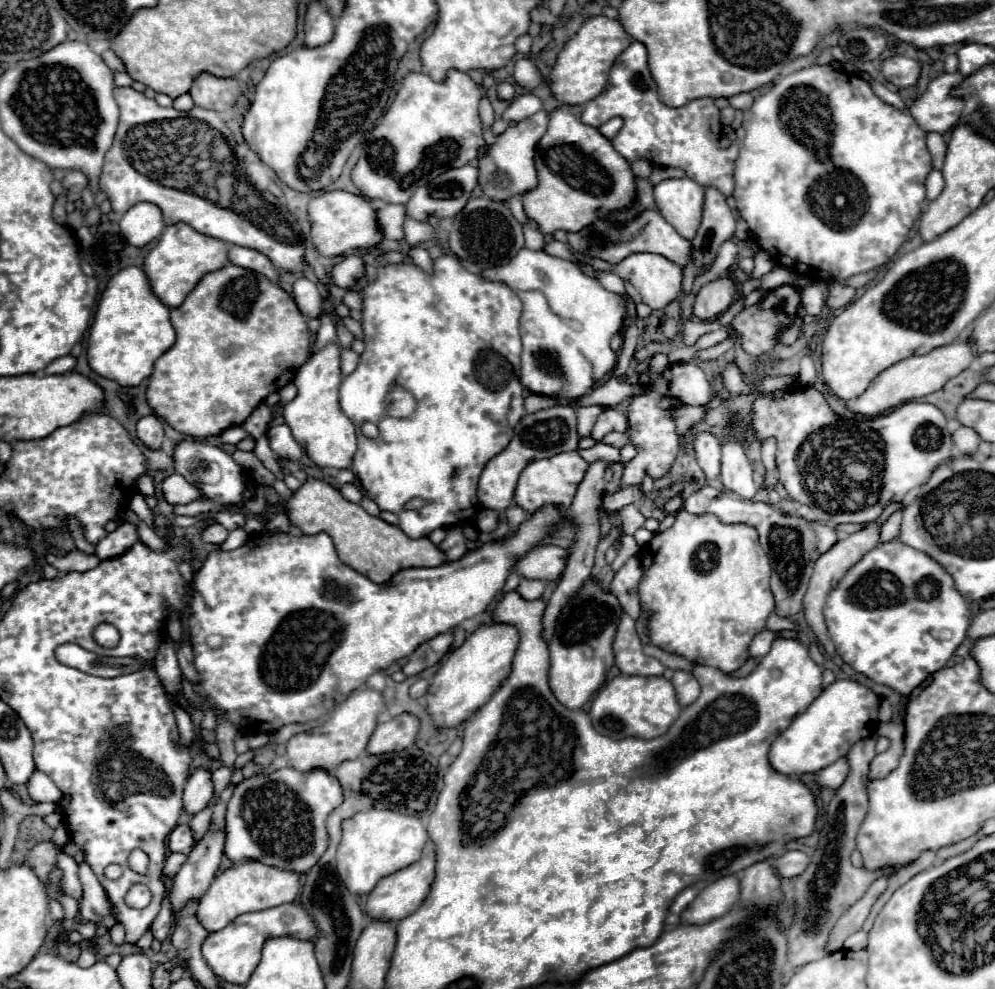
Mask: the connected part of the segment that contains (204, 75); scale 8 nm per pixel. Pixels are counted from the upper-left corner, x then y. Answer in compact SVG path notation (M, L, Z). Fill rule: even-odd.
M201 72L193 80L189 94L191 94L195 106L217 110L217 112L231 108L237 102L237 98L241 96L237 76L219 78L209 72Z

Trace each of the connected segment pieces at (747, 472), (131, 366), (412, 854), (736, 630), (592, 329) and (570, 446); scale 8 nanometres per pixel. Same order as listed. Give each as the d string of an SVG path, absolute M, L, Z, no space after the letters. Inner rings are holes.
M725 440L723 442L723 486L741 498L749 500L757 492L753 484L753 466L745 454L741 442Z
M139 266L119 270L103 290L89 330L87 358L91 370L121 386L139 386L151 376L155 360L175 344L175 330L169 322L169 308L153 294L147 274Z
M373 808L367 812L357 812L355 816L343 820L341 830L343 838L337 846L337 866L341 880L353 894L371 892L383 876L389 876L391 872L407 868L407 864L419 860L421 850L429 840L427 828L417 816L407 816L395 810Z
M679 510L675 524L669 530L655 534L651 542L641 548L641 566L643 578L639 584L639 596L641 606L651 612L651 618L647 620L651 644L723 672L735 672L745 664L749 658L749 642L765 628L765 620L775 608L769 590L771 564L753 526L723 524L715 514L697 516Z
M523 248L511 258L509 264L489 268L483 272L483 276L487 280L505 282L522 300L519 332L523 352L519 380L533 394L551 398L579 398L593 386L593 382L601 380L615 368L617 354L611 350L609 342L615 334L619 334L625 316L625 302L619 294L607 292L597 278L585 276L577 264L549 256L543 250L535 252Z
M551 406L545 410L539 410L535 414L527 414L519 420L519 424L515 426L515 436L509 442L509 446L499 452L497 456L493 456L481 478L479 478L479 488L477 488L477 496L479 496L479 504L483 508L489 510L505 510L509 508L509 504L513 502L513 494L515 494L515 486L517 486L517 478L521 474L521 470L531 464L533 460L539 458L549 458L561 452L571 452L577 450L577 418L575 418L575 408L571 406Z

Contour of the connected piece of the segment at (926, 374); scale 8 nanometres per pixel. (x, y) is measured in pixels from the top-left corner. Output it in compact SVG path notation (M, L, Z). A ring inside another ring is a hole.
M961 338L961 340L957 340L957 342L949 344L949 346L943 346L943 348L935 348L929 354L911 356L911 358L901 360L899 364L887 368L885 372L881 372L859 398L849 400L845 406L847 406L847 410L851 410L853 414L857 414L861 418L877 418L883 412L901 406L903 402L919 400L919 398L923 398L923 396L927 396L931 392L941 390L943 384L949 378L963 372L971 364L973 358L975 358L973 348L965 338Z

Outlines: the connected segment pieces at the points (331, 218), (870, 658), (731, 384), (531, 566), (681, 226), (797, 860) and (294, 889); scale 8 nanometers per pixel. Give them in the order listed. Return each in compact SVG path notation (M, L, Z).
M343 190L323 192L309 202L309 222L311 222L311 242L321 256L341 256L355 248L373 248L381 242L383 234L377 226L377 214L371 204L357 194Z
M899 540L881 544L881 546L873 548L871 552L867 552L867 556L863 556L863 560L859 560L859 562L847 572L847 576L839 582L839 586L829 592L827 602L825 602L825 608L823 608L823 614L825 614L827 628L829 628L829 636L831 636L833 644L835 644L837 654L843 658L843 662L849 664L849 666L853 666L855 672L865 674L865 676L871 678L873 682L885 684L885 686L897 690L897 692L903 694L903 696L909 696L929 674L937 672L939 668L943 668L943 666L949 662L949 658L953 656L953 652L957 650L957 646L965 640L967 628L969 628L969 624L971 624L971 604L957 592L951 574L949 574L939 562L935 562L931 556L927 556L925 552L919 552L919 550L907 546L907 544L899 542Z
M733 364L727 366L727 370L725 370L725 374L723 374L723 380L725 380L725 386L729 388L729 392L731 392L733 396L749 394L749 392L755 390L755 388L741 376L741 372L737 370L737 366L733 366Z
M537 546L525 558L521 558L515 570L525 578L535 578L543 582L553 582L565 570L569 550L561 546Z
M671 178L655 186L655 204L663 218L687 240L695 238L701 224L705 188L691 178Z
M787 850L779 860L775 860L775 868L779 872L779 876L783 878L793 878L805 872L807 864L809 864L809 856L801 850Z
M257 860L243 862L239 866L227 868L221 874L215 876L213 884L205 892L205 896L199 900L197 908L197 920L207 932L217 932L219 928L225 928L231 920L245 912L255 912L255 910L265 910L273 906L281 906L287 902L293 902L299 894L301 882L299 874L293 870L281 870L275 866L261 864Z

